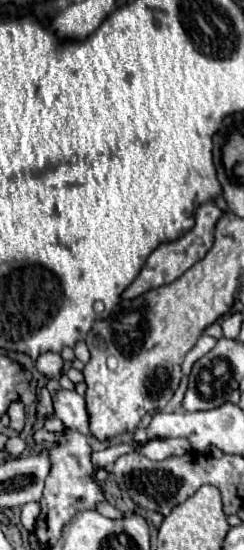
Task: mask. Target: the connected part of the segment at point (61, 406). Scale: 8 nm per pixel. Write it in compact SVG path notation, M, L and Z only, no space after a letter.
M60 389L52 399L54 399L56 417L62 419L68 429L76 429L86 437L92 437L88 425L88 407L82 395L78 395L76 391Z

